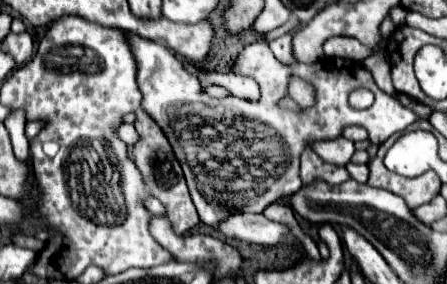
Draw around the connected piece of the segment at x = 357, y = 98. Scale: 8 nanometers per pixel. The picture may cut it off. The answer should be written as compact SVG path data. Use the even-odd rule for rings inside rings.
M365 88L353 90L349 94L349 104L353 108L369 108L373 104L373 92L371 90L365 90Z

